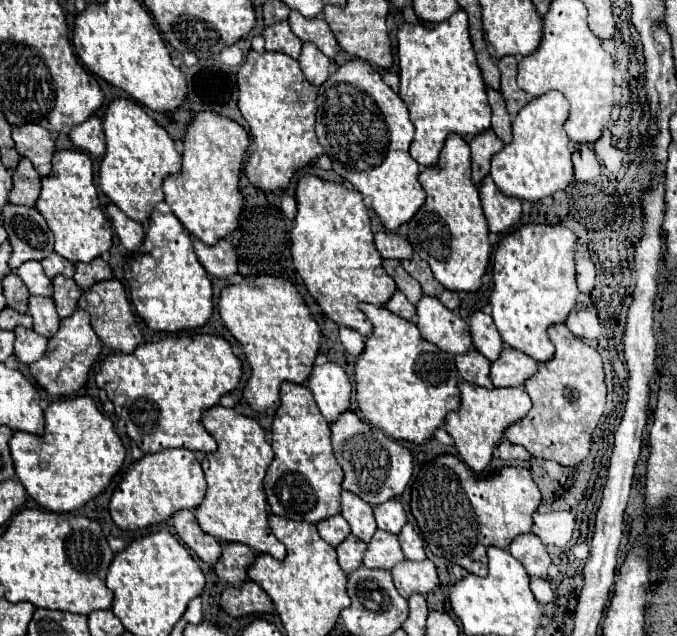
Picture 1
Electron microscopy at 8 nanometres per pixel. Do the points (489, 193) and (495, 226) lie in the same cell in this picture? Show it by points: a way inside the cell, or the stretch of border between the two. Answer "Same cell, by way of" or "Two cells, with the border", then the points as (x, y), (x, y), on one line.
Same cell, by way of (491, 211)

